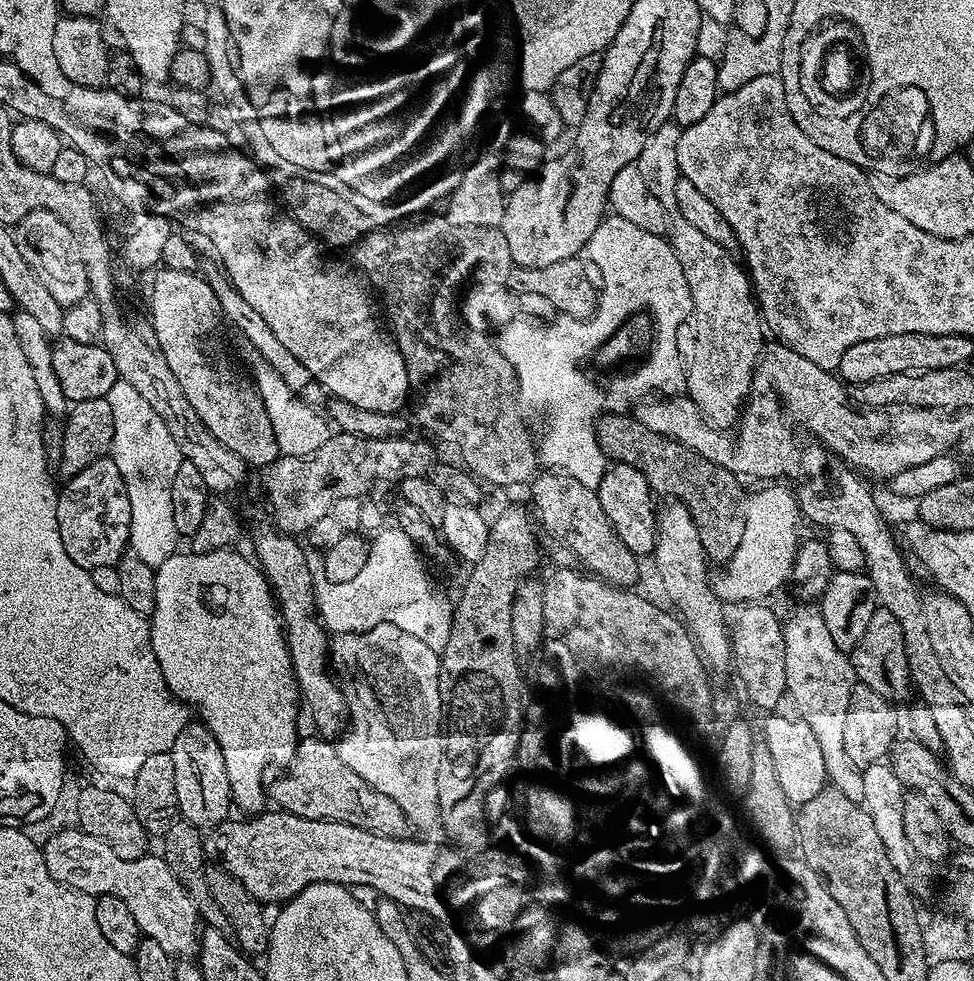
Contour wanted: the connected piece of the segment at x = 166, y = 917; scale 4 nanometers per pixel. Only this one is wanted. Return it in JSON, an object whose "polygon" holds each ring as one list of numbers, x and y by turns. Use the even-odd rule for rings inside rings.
{"polygon":[[71,827,65,832,54,833,42,844,46,870,57,885,75,888,77,892,86,892,93,898,122,898,122,902,130,906,130,914,134,914,134,922,138,922,141,933,158,942,168,956,179,958,191,952,193,955,198,948,198,913,164,859,155,854,137,860,118,858,106,842,81,832,79,827]]}

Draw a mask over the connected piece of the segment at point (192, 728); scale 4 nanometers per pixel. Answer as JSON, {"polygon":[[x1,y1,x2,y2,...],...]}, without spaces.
{"polygon":[[202,722,185,723,183,730,174,738,174,746,171,754,174,758,174,794,176,795,176,806,179,815,195,828,207,830,216,827,217,824,223,824,229,819,233,811,234,801,232,798,232,787,230,778,226,774,226,758,222,758,222,750,214,738,212,731]]}

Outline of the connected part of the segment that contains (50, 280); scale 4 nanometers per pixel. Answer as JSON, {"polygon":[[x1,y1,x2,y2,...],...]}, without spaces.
{"polygon":[[41,208,31,211,12,231,20,254,30,263,37,280,55,302,67,308,89,295,85,264,80,259,69,228,56,214]]}

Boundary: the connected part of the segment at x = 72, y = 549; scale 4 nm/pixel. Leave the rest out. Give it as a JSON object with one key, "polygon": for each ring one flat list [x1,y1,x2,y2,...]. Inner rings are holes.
{"polygon":[[111,455,100,456,63,483,64,489,61,492,59,489,55,499,58,534,66,554,78,566,89,570,114,566,130,544,130,498,118,466]]}

